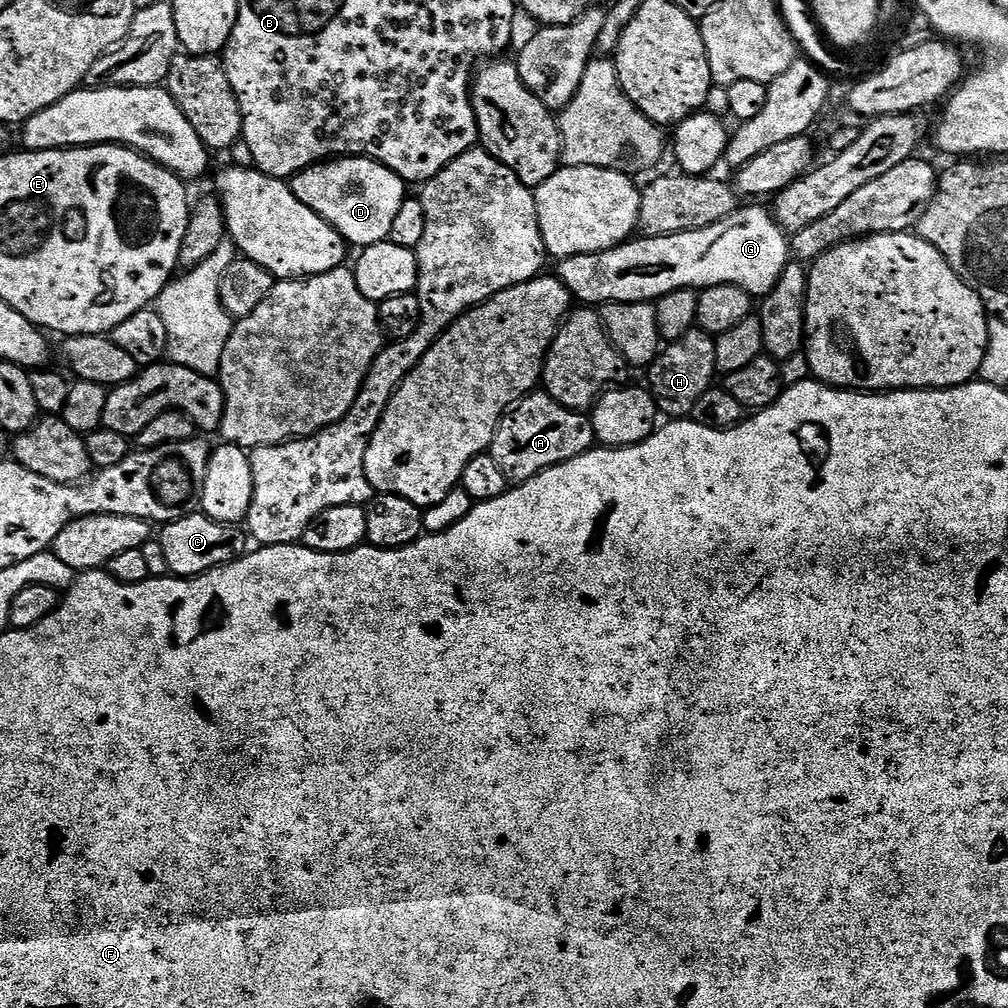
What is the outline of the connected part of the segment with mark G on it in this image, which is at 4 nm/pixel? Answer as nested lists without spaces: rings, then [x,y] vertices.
[[[752,202],[747,206],[737,208],[734,214],[730,214],[722,222],[714,222],[714,226],[706,226],[702,230],[690,230],[689,232],[679,232],[678,234],[666,234],[665,236],[645,236],[641,235],[639,238],[633,238],[626,241],[625,244],[619,244],[617,248],[610,250],[602,250],[594,254],[578,254],[577,256],[568,256],[565,260],[559,261],[554,269],[555,275],[563,280],[565,286],[573,297],[581,305],[584,306],[603,306],[606,304],[647,304],[661,300],[666,294],[674,294],[674,290],[682,290],[683,288],[690,288],[693,290],[703,290],[706,288],[713,288],[714,286],[738,286],[742,290],[746,290],[748,295],[753,298],[763,298],[770,294],[770,290],[774,290],[774,286],[778,282],[778,278],[782,278],[782,270],[790,262],[790,240],[786,235],[780,223],[777,222],[775,215],[771,211],[768,212],[764,208],[759,208],[759,203]]]

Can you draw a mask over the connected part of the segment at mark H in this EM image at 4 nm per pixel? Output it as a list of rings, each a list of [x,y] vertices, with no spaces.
[[[697,326],[682,334],[682,338],[665,343],[656,355],[656,359],[648,365],[646,384],[653,398],[656,399],[657,409],[663,415],[665,412],[665,417],[691,417],[698,398],[702,398],[702,394],[706,394],[706,390],[713,387],[715,380],[712,379],[717,379],[718,376],[714,362],[715,345],[716,337]]]

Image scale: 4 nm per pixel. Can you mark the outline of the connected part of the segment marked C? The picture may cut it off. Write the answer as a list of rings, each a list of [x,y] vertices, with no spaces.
[[[202,511],[190,513],[186,518],[163,525],[159,529],[158,539],[166,553],[166,566],[176,578],[201,576],[215,568],[221,568],[249,556],[254,550],[254,541],[240,524],[227,524],[210,518]]]

